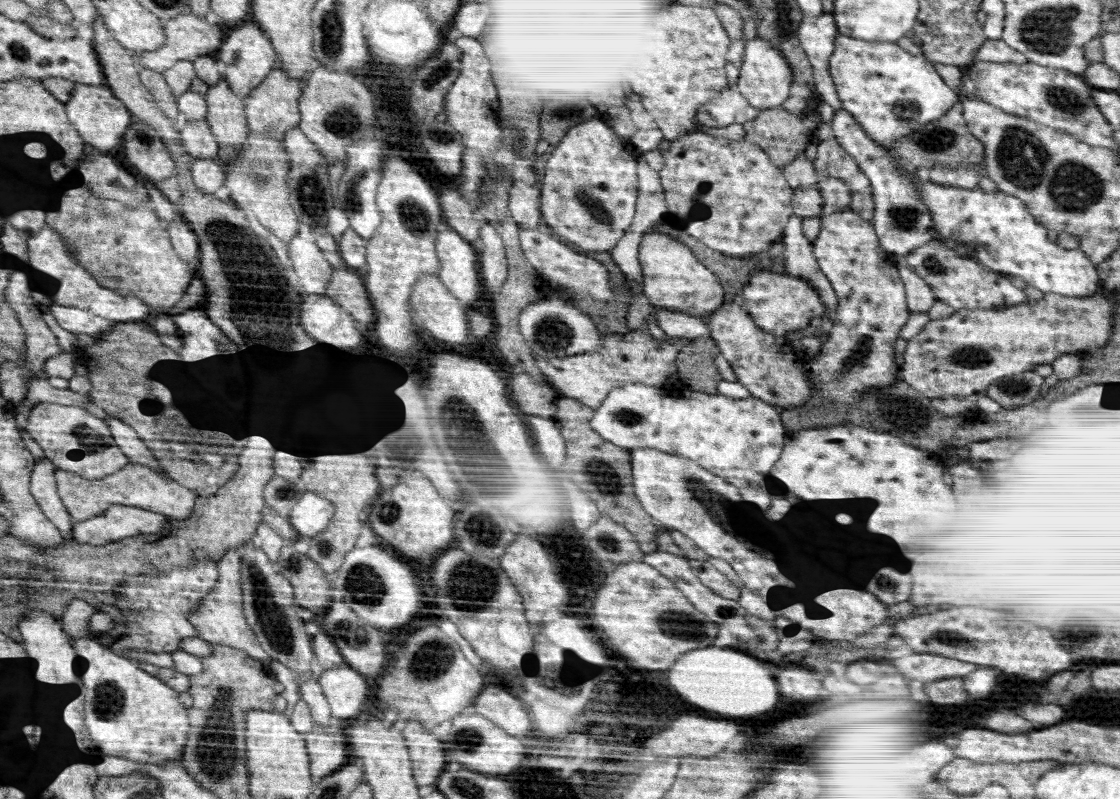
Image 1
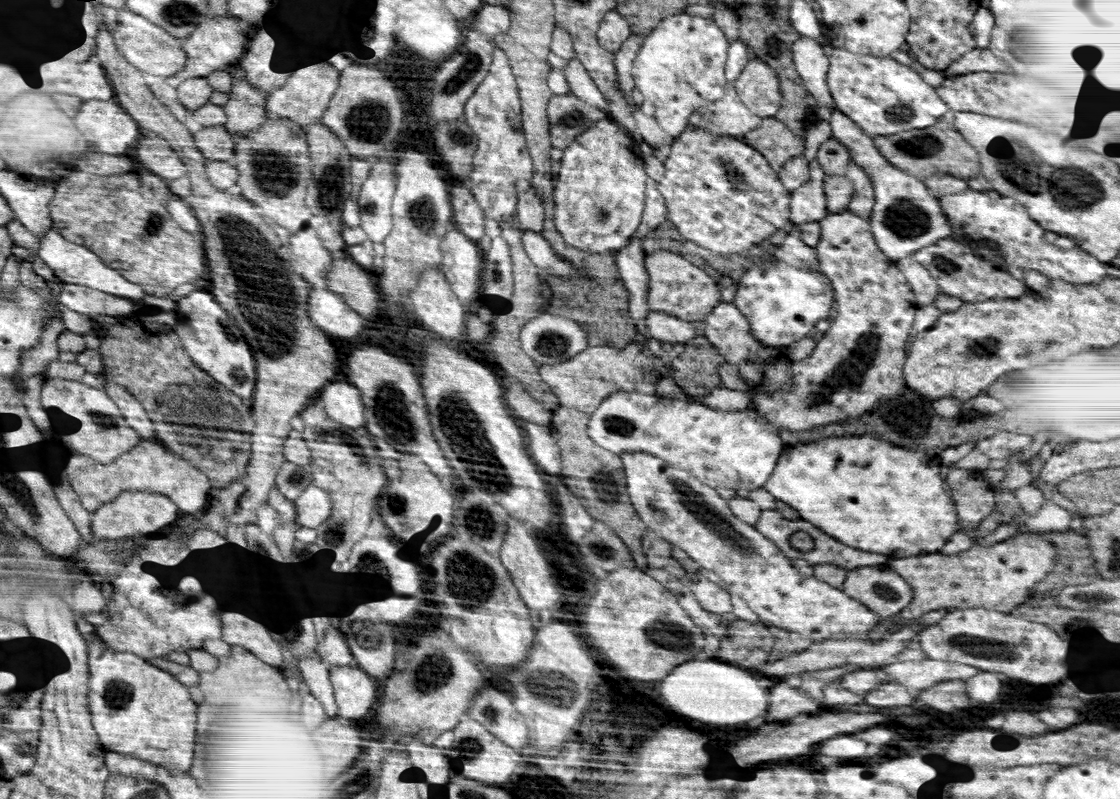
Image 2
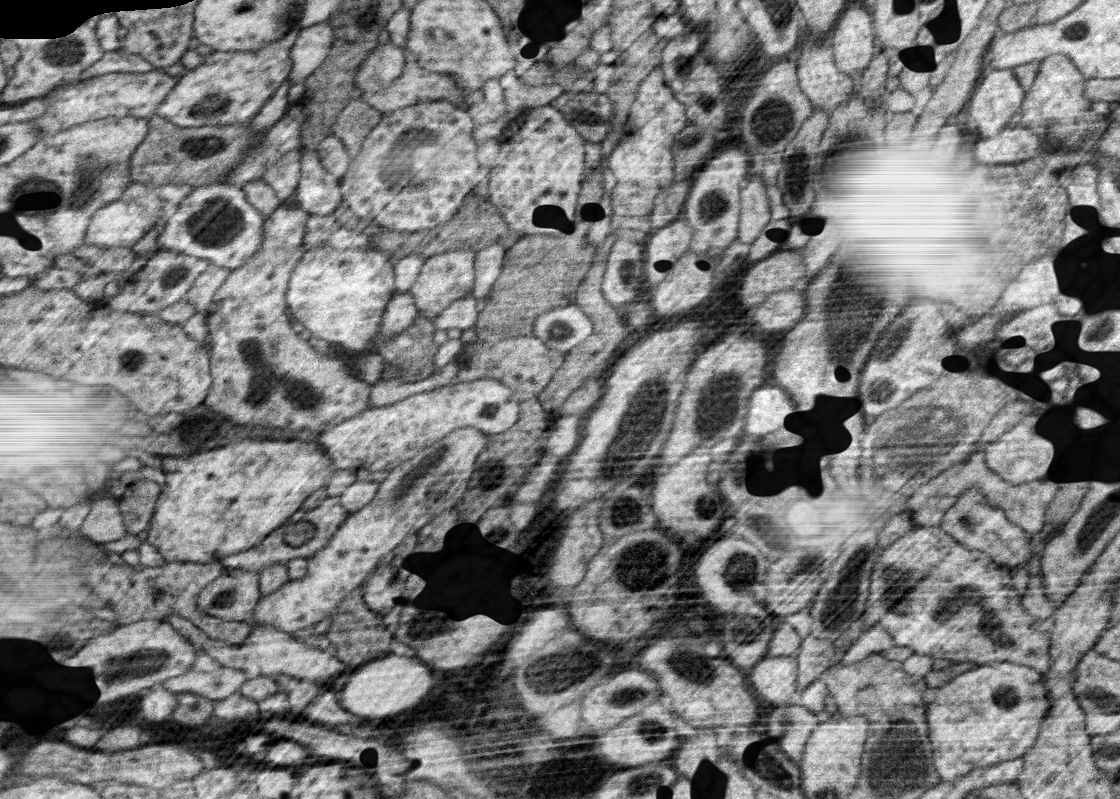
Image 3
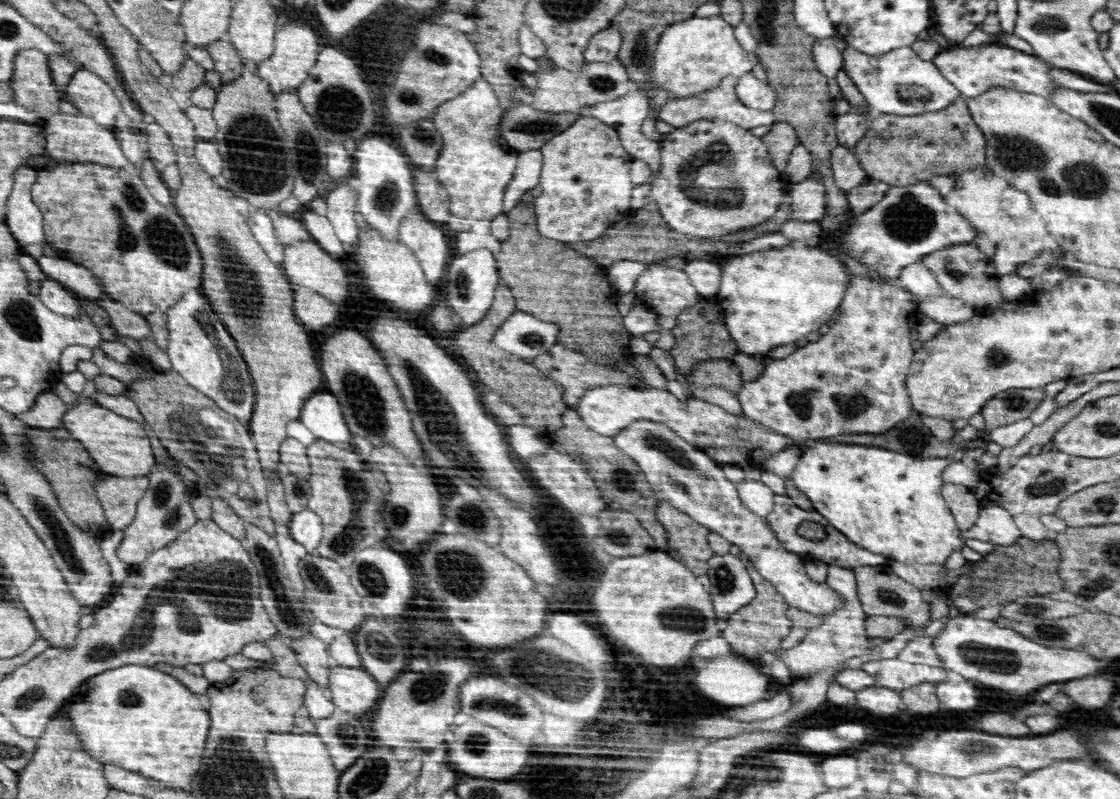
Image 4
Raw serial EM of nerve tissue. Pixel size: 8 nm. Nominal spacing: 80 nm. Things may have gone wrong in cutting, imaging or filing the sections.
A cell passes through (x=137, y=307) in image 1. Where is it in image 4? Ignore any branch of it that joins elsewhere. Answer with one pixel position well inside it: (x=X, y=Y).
(x=81, y=282)

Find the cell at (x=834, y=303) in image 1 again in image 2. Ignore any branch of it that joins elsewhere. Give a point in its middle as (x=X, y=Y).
(x=792, y=251)

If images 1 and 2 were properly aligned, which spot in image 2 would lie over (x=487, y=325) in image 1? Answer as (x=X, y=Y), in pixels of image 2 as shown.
(x=489, y=331)

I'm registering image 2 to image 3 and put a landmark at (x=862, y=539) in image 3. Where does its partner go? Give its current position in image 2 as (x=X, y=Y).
(x=255, y=528)

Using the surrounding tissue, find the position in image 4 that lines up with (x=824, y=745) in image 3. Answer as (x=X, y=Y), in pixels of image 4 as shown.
(x=311, y=757)

